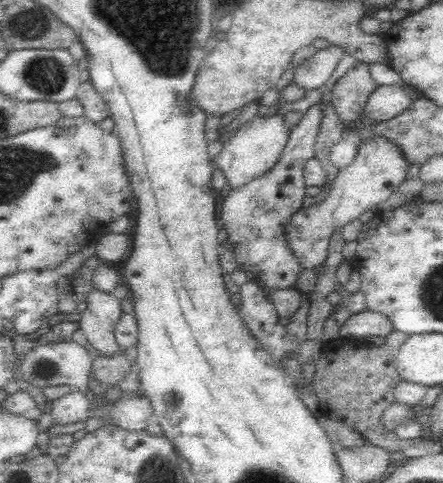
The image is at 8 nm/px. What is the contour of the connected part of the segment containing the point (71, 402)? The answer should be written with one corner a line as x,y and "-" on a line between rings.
72,391
53,401
50,415
52,415
54,426
66,426
91,417
89,408
90,403
85,394
80,391

